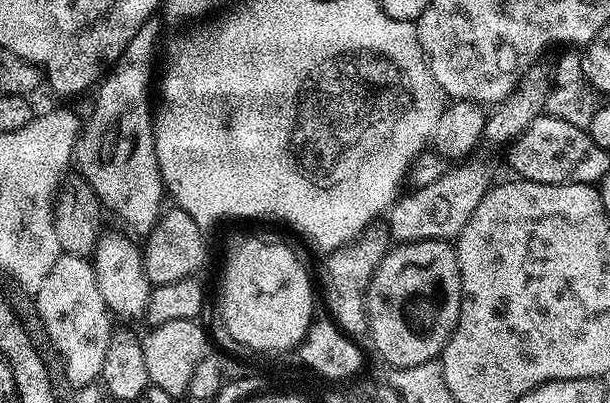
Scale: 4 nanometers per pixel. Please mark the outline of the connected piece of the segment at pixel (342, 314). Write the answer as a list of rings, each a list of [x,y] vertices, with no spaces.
[[[372,221],[356,239],[350,239],[336,251],[330,252],[327,259],[327,307],[335,324],[352,337],[366,336],[367,330],[367,290],[369,281],[393,246],[391,228],[386,222]]]

